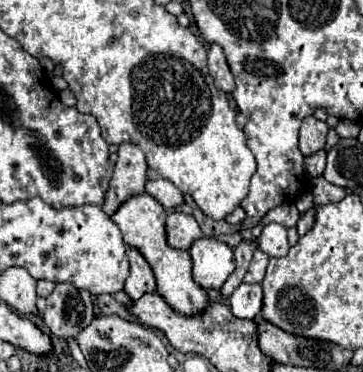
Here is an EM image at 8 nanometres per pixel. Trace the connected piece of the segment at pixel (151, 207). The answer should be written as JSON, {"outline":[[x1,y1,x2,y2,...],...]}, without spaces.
{"outline":[[141,193,141,195,127,199,111,219,121,229,123,241,131,247,137,247,141,251,141,255,147,259,147,263,151,265,155,279,157,279,155,291,165,299,165,303,169,307,173,307,175,311,179,311,179,315,199,315,199,313,207,311,209,295,201,285,197,285,193,281,193,275,191,275,193,267,191,267,189,251,173,249,167,243,165,217,167,217,167,211,163,209,163,205,157,203,149,193]]}

